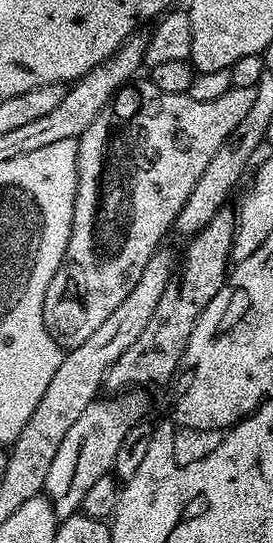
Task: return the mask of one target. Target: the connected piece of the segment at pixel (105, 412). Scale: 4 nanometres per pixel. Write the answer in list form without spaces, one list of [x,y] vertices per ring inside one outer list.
[[[122,390],[119,396],[110,396],[107,400],[96,398],[83,412],[72,430],[64,434],[64,442],[60,442],[60,450],[56,450],[56,458],[52,458],[52,466],[48,466],[45,495],[54,501],[54,513],[59,521],[66,520],[81,509],[84,493],[90,489],[96,478],[107,475],[114,467],[116,450],[120,450],[120,442],[124,442],[124,434],[133,424],[139,423],[149,406],[150,400],[142,390]]]

